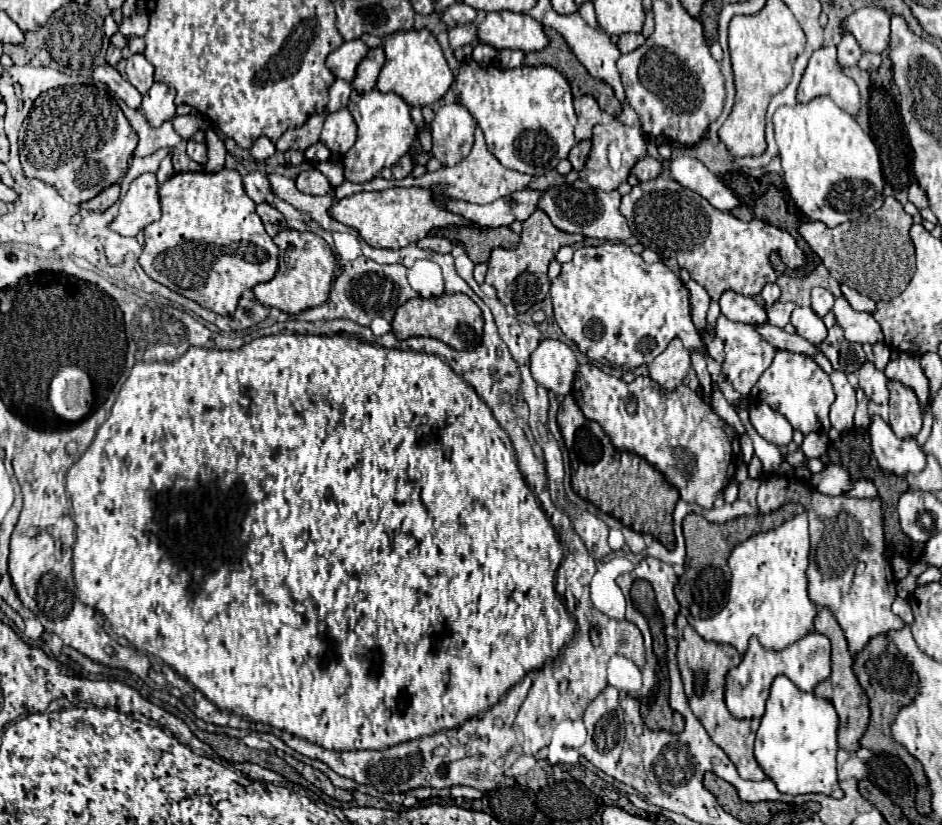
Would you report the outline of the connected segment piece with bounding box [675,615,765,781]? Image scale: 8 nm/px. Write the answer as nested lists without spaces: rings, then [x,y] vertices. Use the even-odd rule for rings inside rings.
[[[683,615],[677,617],[675,627],[677,627],[677,665],[681,671],[681,679],[685,685],[685,695],[689,699],[691,711],[703,723],[709,737],[727,753],[727,757],[733,761],[733,765],[737,767],[743,779],[753,779],[753,781],[765,779],[765,773],[755,761],[754,755],[754,741],[760,719],[735,719],[729,713],[723,699],[725,673],[731,669],[731,665],[733,667],[739,665],[742,657],[740,658],[739,653],[731,645],[717,645],[714,642],[703,641]]]

